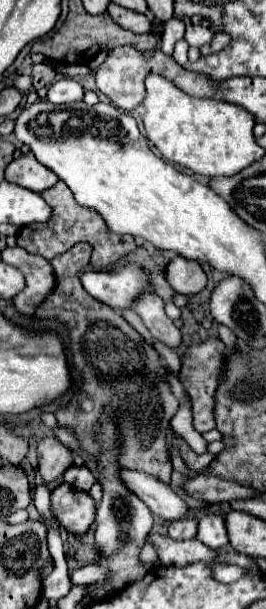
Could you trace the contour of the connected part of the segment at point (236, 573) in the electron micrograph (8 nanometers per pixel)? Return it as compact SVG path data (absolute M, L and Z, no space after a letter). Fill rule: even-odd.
M214 564L214 578L220 582L234 582L244 576L244 570L232 564Z

